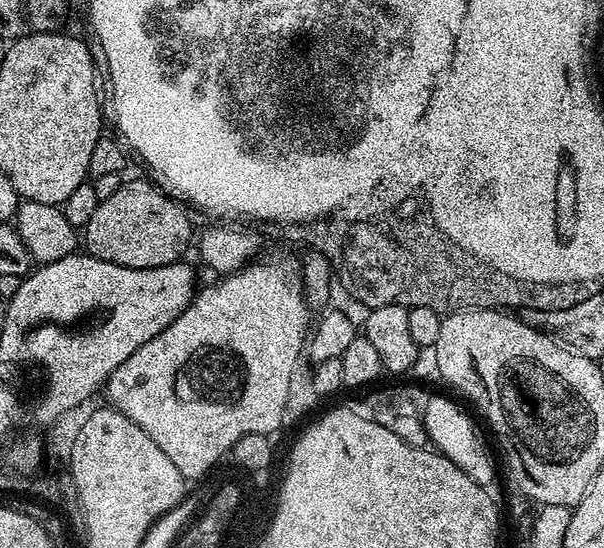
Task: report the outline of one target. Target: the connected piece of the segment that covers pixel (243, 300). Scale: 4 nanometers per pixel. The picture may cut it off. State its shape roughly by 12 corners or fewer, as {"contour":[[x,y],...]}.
{"contour":[[298,264],[200,288],[105,386],[185,479],[284,424]]}

